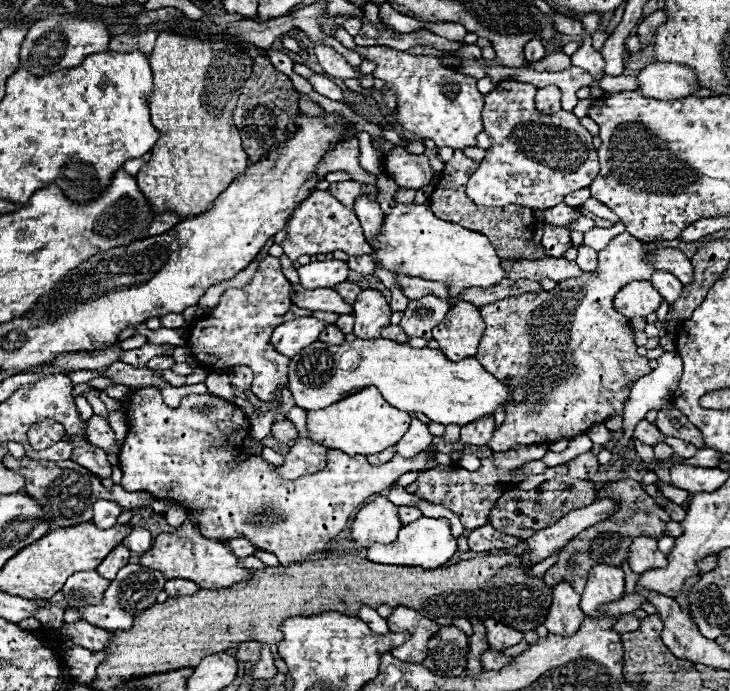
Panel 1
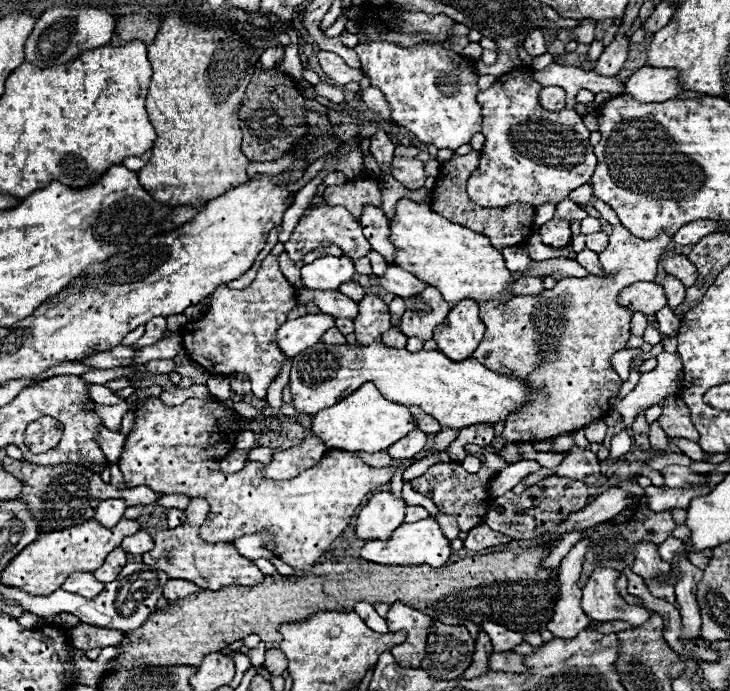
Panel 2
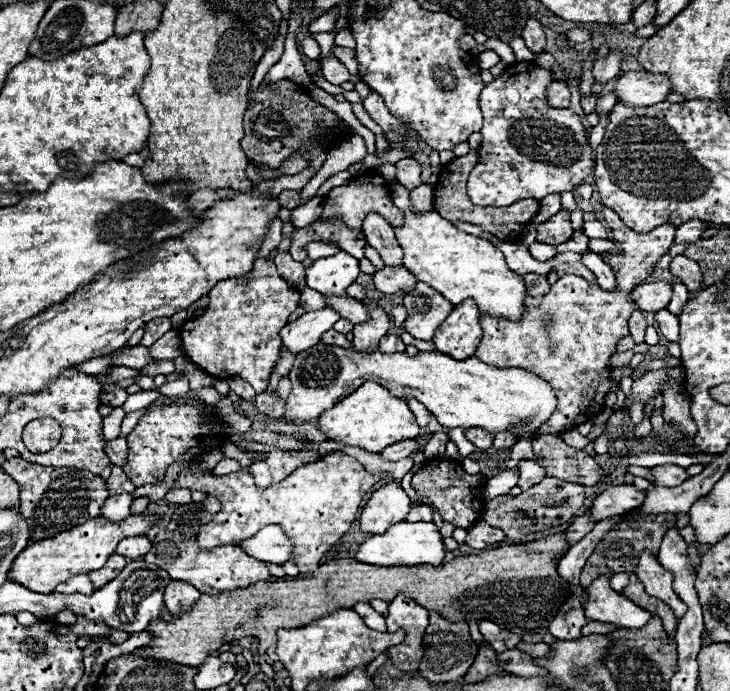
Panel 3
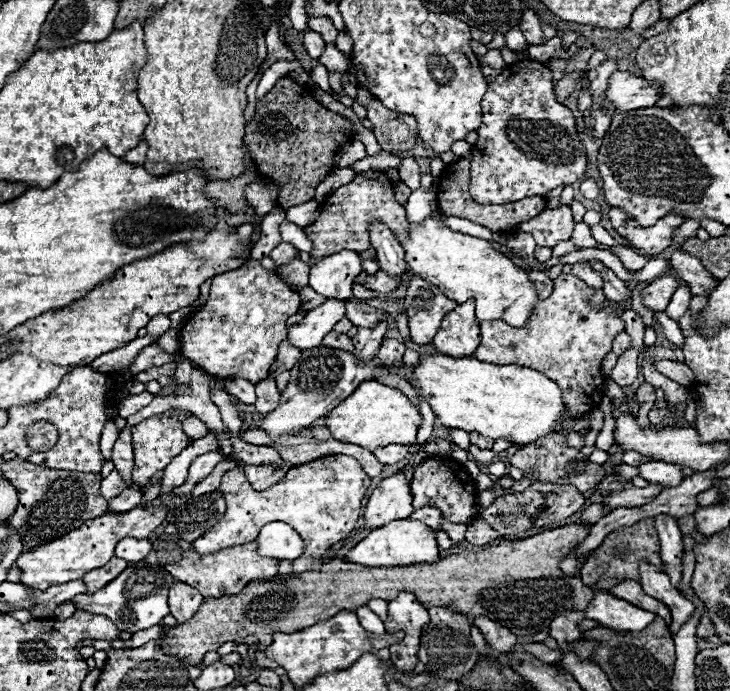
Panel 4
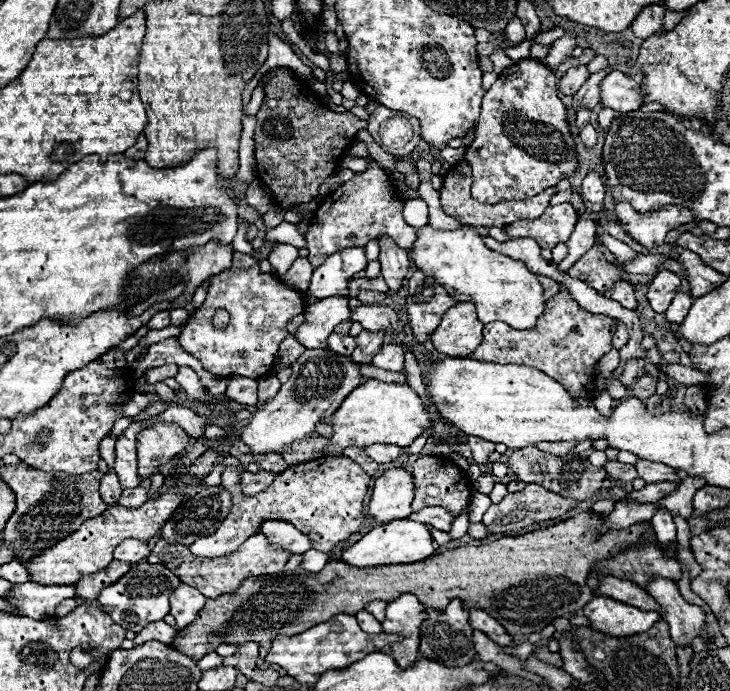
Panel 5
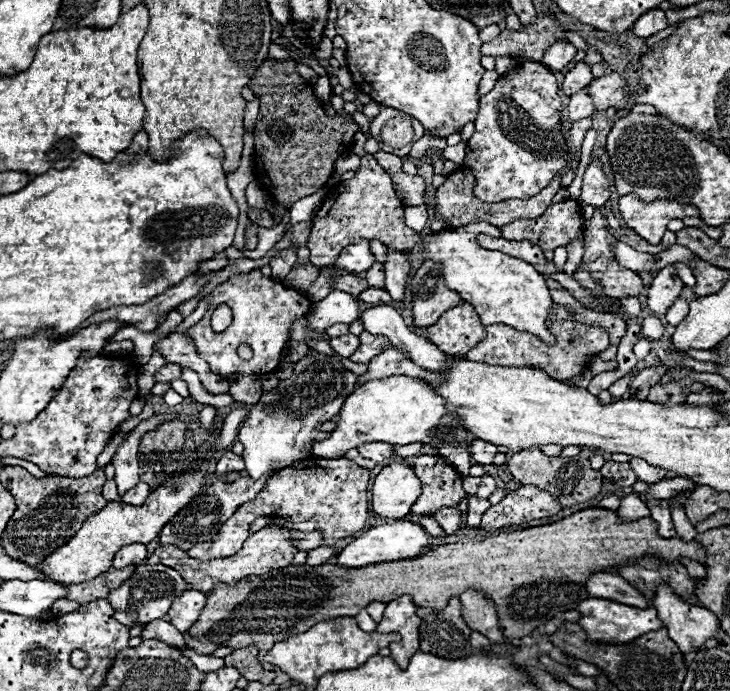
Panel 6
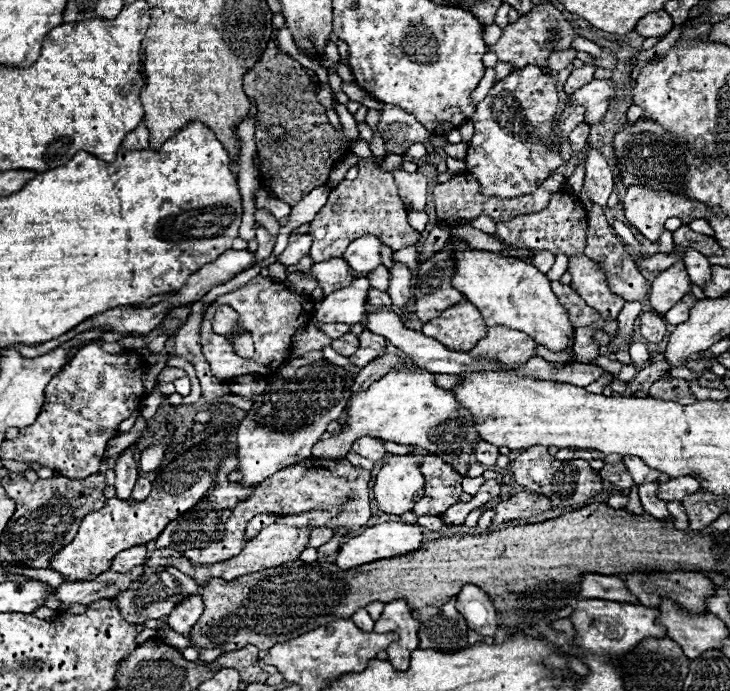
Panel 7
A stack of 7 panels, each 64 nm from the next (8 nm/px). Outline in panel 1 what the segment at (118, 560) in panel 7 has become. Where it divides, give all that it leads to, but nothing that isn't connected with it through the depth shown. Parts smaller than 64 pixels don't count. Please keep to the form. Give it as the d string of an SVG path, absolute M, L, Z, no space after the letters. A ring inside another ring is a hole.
M136 526L136 528L132 528L132 534L128 534L128 536L124 538L122 544L128 546L128 550L132 550L132 552L142 554L142 552L146 552L146 550L152 546L152 536L150 536L148 530Z

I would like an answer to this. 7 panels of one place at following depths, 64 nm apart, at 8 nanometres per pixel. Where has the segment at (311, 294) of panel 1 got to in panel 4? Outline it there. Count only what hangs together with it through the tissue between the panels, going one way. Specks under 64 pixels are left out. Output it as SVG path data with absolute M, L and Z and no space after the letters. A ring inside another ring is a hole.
M346 300L346 318L354 324L354 326L360 326L360 328L372 328L376 326L378 322L382 320L388 320L390 314L384 312L382 308L374 308L374 306L368 306L368 304L352 304Z

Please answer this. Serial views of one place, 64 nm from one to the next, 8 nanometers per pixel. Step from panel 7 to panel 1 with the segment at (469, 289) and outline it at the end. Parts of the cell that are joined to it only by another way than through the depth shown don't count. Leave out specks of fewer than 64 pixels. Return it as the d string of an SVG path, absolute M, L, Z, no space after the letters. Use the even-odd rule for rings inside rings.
M396 204L392 212L386 214L378 240L382 248L372 254L382 262L382 268L442 282L448 286L450 296L458 296L468 288L488 290L506 278L496 250L484 234L436 218L426 204Z

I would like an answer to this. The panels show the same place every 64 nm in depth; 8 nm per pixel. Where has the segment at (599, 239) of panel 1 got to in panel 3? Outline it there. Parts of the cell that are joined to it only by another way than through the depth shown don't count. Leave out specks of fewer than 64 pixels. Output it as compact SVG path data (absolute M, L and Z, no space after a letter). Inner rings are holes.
M590 238L590 244L588 244L588 248L592 250L592 252L620 252L620 248L612 242L612 240L598 240L598 238Z

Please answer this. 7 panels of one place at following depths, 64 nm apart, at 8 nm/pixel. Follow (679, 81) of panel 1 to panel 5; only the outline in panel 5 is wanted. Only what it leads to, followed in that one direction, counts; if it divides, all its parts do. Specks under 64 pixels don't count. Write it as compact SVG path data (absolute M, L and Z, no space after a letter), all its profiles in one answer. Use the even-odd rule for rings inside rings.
M618 70L604 76L600 84L600 102L602 108L612 108L616 112L632 112L644 106L640 84Z

